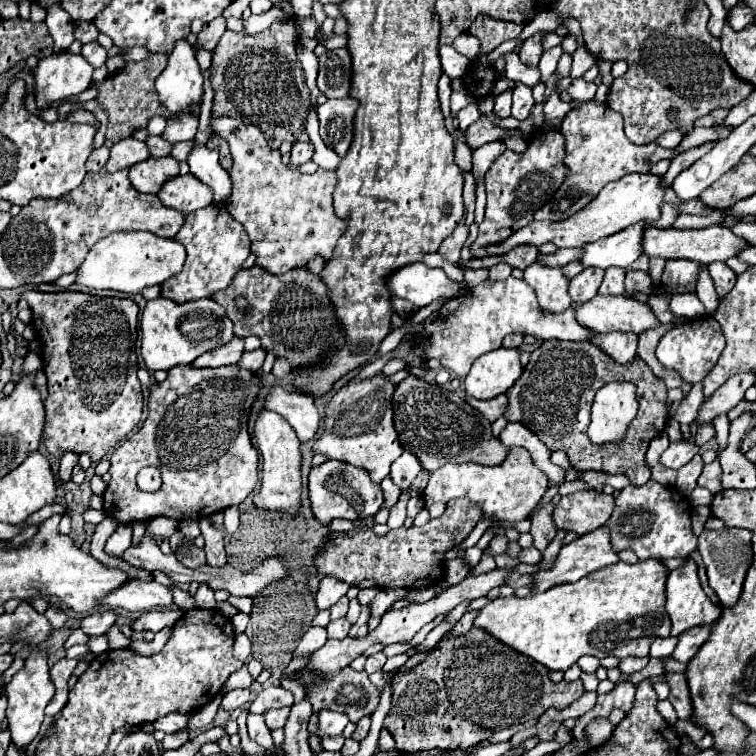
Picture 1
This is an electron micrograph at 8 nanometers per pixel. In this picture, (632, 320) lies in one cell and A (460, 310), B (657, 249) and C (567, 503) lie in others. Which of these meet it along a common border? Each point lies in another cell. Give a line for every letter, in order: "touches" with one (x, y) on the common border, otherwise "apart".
A: touches (580, 323)
B: apart
C: apart

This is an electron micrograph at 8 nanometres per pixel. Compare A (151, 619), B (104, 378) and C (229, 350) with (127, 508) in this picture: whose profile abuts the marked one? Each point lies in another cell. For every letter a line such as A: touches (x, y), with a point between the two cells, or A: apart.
A: apart
B: touches (119, 443)
C: touches (212, 367)

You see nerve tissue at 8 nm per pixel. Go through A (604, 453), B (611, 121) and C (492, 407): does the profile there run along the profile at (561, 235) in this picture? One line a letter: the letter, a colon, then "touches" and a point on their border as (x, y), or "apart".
A: apart
B: touches (592, 199)
C: apart

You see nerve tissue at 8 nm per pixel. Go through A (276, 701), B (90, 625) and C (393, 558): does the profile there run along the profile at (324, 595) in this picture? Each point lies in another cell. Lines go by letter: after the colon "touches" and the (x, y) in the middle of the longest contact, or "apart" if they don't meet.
A: apart
B: apart
C: touches (337, 578)

